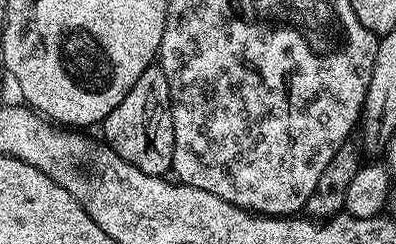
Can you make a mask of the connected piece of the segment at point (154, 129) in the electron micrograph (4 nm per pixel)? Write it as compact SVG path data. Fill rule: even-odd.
M160 65L149 66L135 80L131 92L119 100L117 107L108 114L103 123L104 141L108 149L122 158L127 164L139 168L139 172L165 176L173 169L173 108L169 105L167 76L163 76Z

